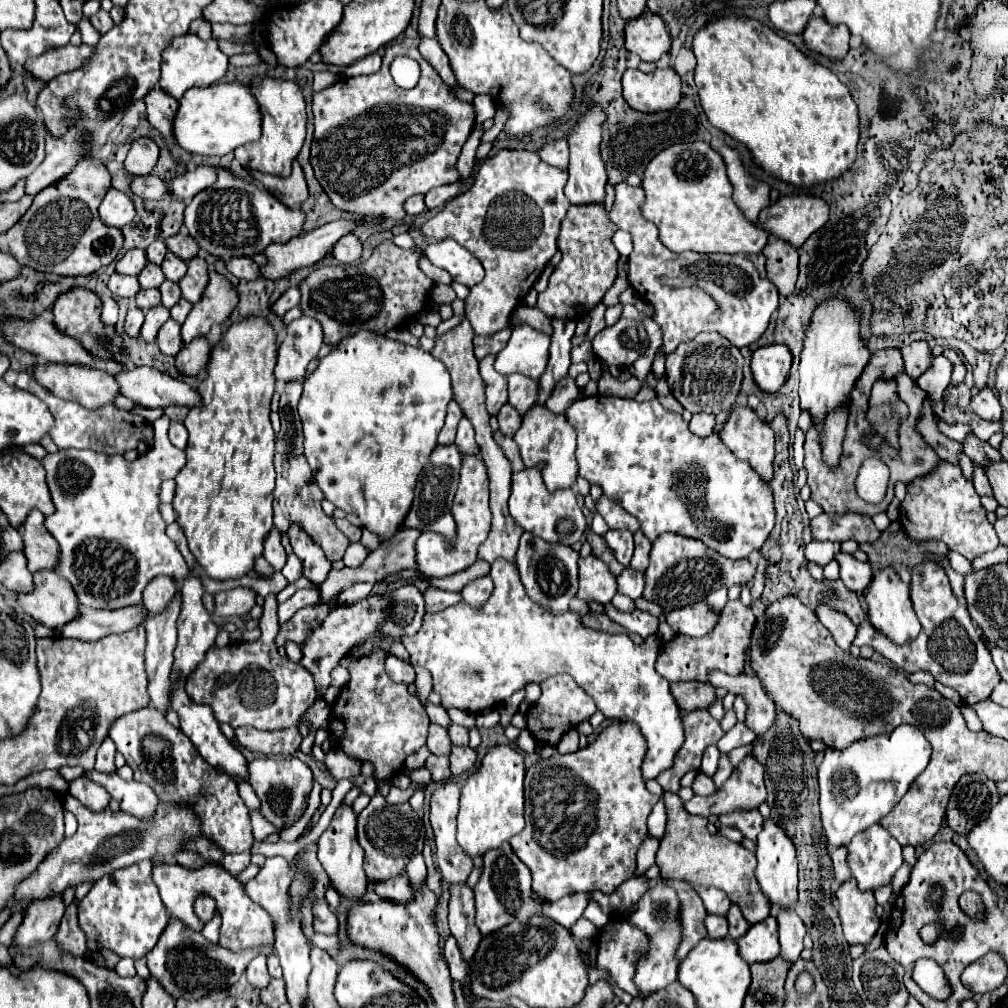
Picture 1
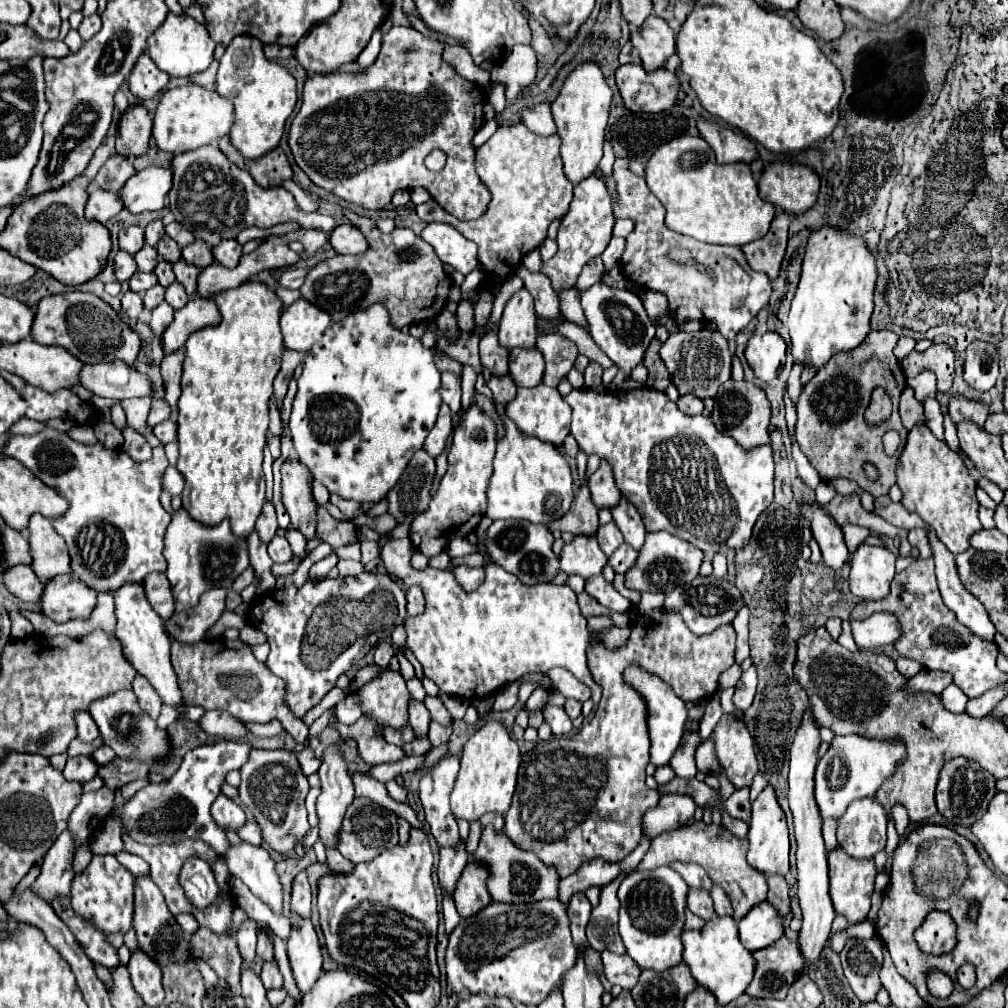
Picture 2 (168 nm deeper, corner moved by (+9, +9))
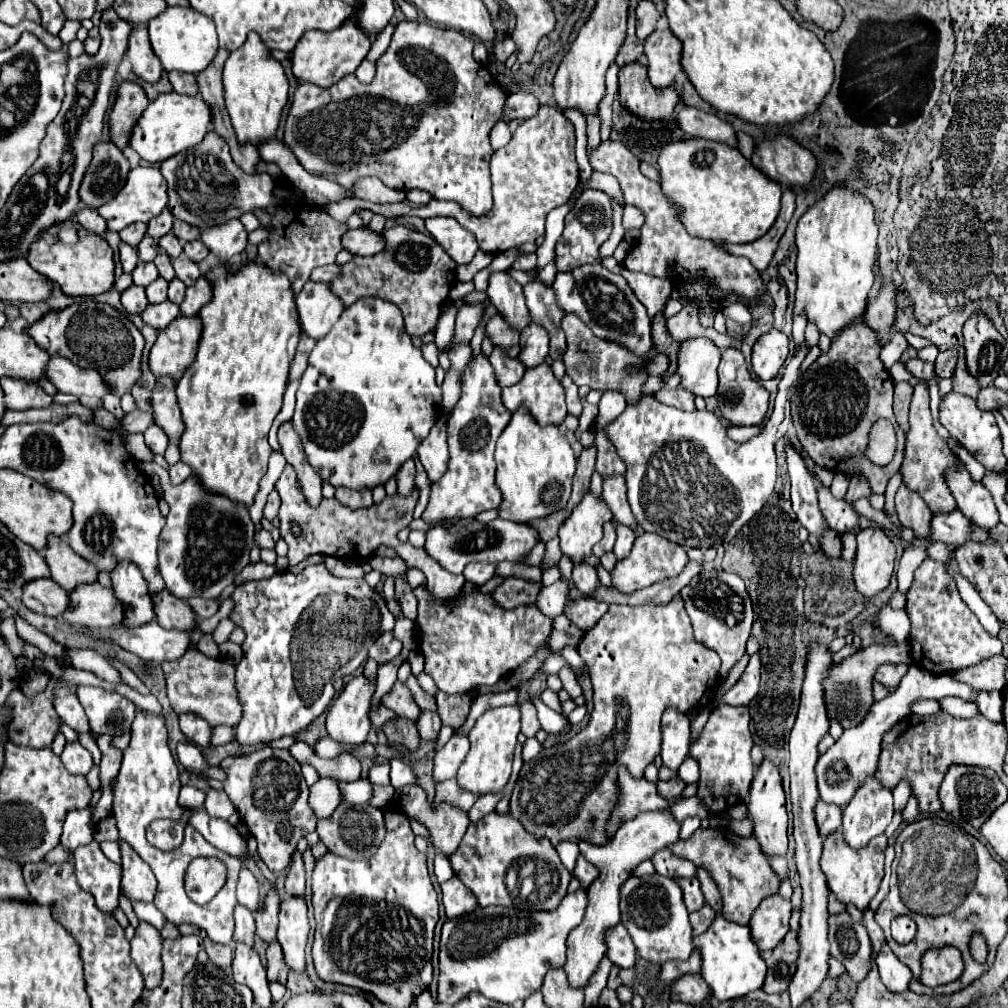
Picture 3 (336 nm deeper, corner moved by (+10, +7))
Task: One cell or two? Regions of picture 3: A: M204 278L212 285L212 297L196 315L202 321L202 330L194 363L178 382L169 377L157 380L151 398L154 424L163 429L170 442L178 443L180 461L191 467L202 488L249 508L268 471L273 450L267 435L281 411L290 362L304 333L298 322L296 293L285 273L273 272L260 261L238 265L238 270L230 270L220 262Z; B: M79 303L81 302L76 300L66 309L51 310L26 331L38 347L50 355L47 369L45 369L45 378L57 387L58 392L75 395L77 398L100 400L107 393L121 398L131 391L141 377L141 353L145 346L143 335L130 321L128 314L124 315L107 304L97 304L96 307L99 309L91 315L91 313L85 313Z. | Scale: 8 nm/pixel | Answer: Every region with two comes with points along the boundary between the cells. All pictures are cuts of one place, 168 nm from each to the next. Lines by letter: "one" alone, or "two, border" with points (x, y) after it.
A: two, border (176, 382), (175, 395), (184, 423), (184, 428), (177, 442)
B: two, border (50, 356), (64, 356), (83, 368), (92, 368), (100, 375), (110, 392)

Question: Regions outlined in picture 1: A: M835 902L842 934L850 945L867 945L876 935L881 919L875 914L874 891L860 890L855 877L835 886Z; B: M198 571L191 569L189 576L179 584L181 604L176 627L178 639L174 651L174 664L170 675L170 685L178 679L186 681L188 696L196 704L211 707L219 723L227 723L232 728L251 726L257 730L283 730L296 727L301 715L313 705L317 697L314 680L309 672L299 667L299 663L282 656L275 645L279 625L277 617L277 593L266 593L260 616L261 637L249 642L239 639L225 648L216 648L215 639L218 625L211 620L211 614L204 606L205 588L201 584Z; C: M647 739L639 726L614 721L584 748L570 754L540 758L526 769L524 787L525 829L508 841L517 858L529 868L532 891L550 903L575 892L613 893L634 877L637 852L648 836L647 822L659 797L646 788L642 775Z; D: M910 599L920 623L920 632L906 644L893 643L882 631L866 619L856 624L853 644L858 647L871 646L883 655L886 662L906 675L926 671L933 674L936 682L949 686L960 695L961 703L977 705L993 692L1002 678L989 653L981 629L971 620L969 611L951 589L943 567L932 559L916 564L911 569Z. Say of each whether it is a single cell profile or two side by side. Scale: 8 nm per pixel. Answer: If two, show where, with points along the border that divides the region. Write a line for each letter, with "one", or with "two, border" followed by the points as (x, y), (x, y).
A: one
B: two, border (213, 644), (205, 653), (203, 659), (185, 676), (185, 679)
C: one
D: one

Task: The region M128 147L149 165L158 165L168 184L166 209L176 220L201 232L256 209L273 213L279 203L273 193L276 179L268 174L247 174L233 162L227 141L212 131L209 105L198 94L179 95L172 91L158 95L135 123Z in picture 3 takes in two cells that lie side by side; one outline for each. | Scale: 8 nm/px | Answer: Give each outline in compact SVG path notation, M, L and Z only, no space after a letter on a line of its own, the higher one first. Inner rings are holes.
M172 91L158 95L155 100L147 104L145 111L131 130L128 147L131 147L141 160L156 166L177 153L200 145L210 130L212 130L212 114L209 105L202 101L198 94L179 95Z
M210 130L205 134L200 145L165 159L158 169L168 184L166 209L176 220L185 221L201 232L229 220L237 220L243 213L256 212L256 209L273 213L279 203L273 193L276 179L268 174L245 173L233 162L227 141L216 131Z

